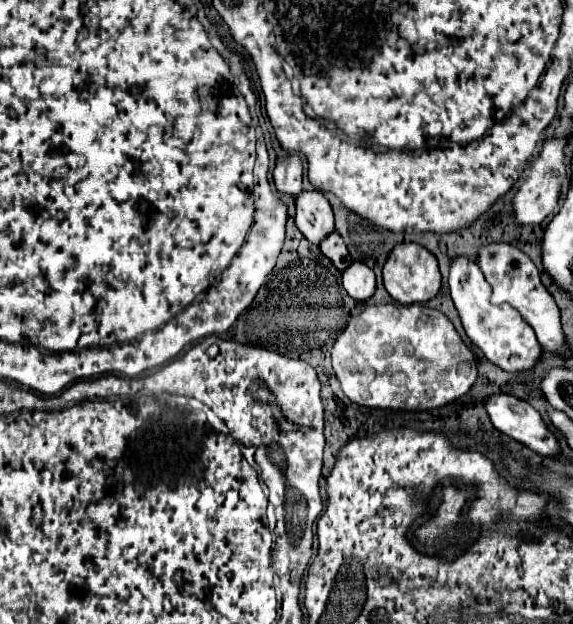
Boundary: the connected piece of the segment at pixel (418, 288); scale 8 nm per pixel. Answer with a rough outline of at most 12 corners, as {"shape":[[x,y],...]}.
{"shape":[[397,243],[383,265],[387,293],[425,303],[441,287],[437,259]]}

